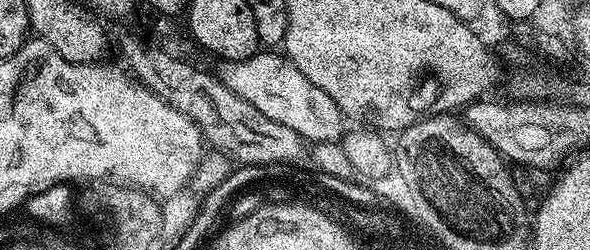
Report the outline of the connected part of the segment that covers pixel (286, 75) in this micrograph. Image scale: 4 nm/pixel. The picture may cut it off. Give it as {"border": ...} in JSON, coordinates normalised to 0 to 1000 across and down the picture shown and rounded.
{"border":[[[439,208],[412,248],[383,248],[373,284],[376,328],[459,480],[481,496],[519,556],[520,572],[573,568],[581,548],[580,436],[556,384],[556,368],[536,352],[508,272],[478,208]]]}

